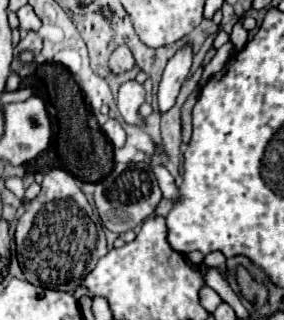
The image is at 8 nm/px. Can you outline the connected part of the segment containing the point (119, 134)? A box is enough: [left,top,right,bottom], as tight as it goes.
[103,118,125,148]

